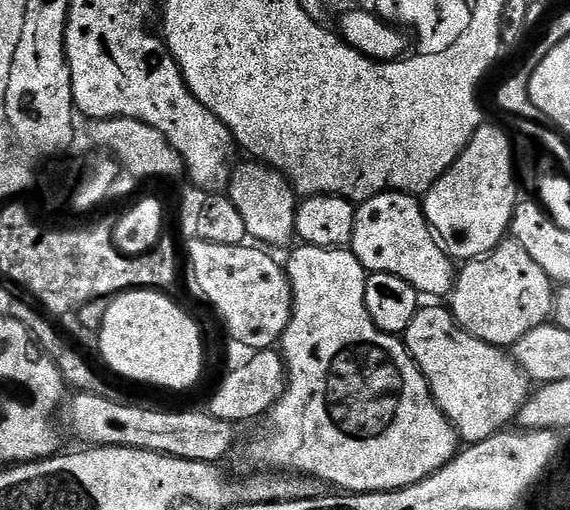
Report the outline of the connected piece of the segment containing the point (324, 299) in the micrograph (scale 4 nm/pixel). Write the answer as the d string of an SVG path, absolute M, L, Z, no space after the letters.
M302 244L298 246L298 249L290 256L290 261L285 261L284 267L286 269L286 275L290 277L290 289L294 292L294 313L290 315L290 321L288 326L284 330L282 339L280 341L280 351L282 353L282 358L286 362L286 375L288 377L286 381L286 391L283 392L281 398L274 403L273 408L270 409L268 413L268 419L265 421L266 429L258 436L258 441L254 444L254 460L258 463L257 467L262 470L273 470L276 472L288 472L291 474L297 474L300 476L315 476L317 480L323 480L328 482L335 489L345 490L350 494L361 494L363 492L394 492L398 488L406 488L410 484L415 484L420 482L424 477L430 476L436 470L440 470L447 464L452 457L459 451L460 448L460 437L454 428L450 424L450 420L442 411L438 409L438 404L434 401L434 395L430 393L430 387L428 382L424 378L424 374L418 369L418 364L410 356L410 351L406 349L405 343L395 333L385 332L380 330L376 326L376 322L372 322L372 314L368 314L368 306L364 302L364 290L366 289L366 277L368 275L362 264L354 257L354 253L345 248L317 248L311 244Z

